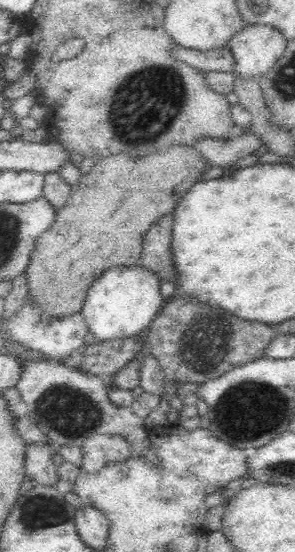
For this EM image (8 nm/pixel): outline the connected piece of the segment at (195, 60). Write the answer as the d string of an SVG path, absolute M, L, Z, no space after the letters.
M175 45L169 49L173 58L203 71L233 72L233 54L229 45L220 50L201 51Z

